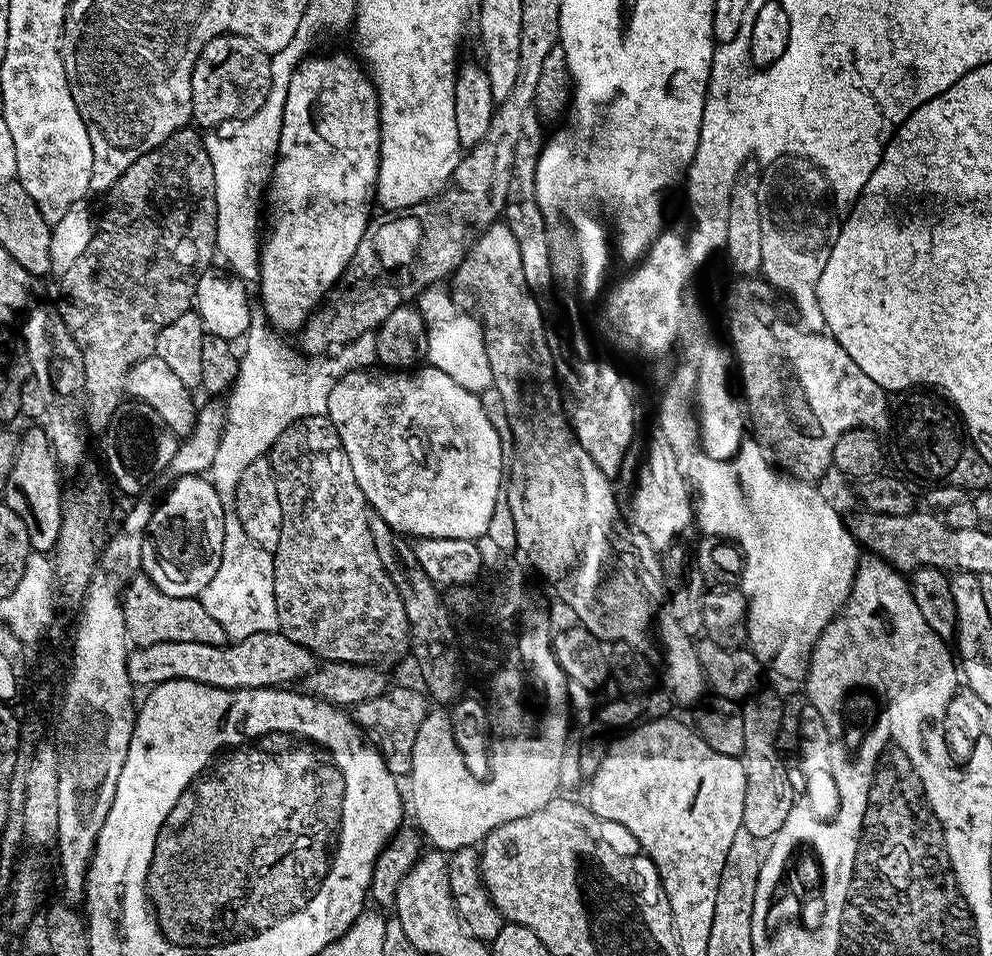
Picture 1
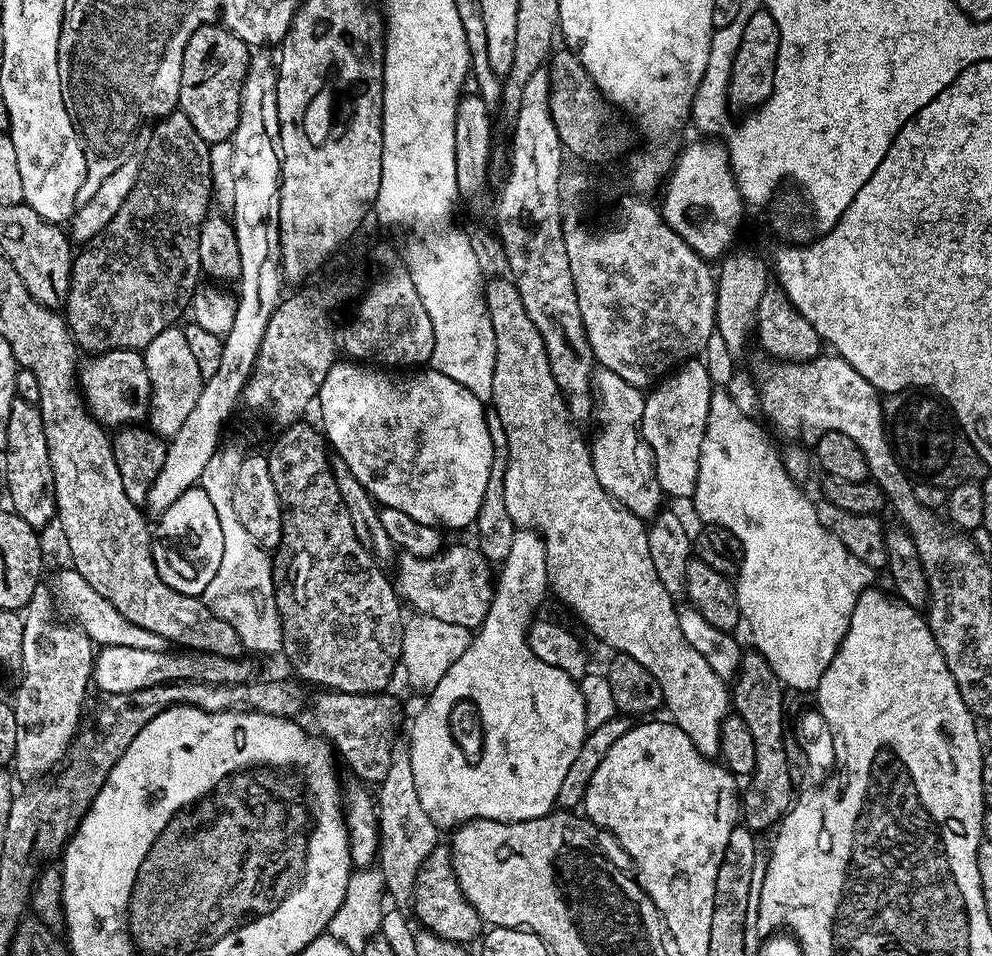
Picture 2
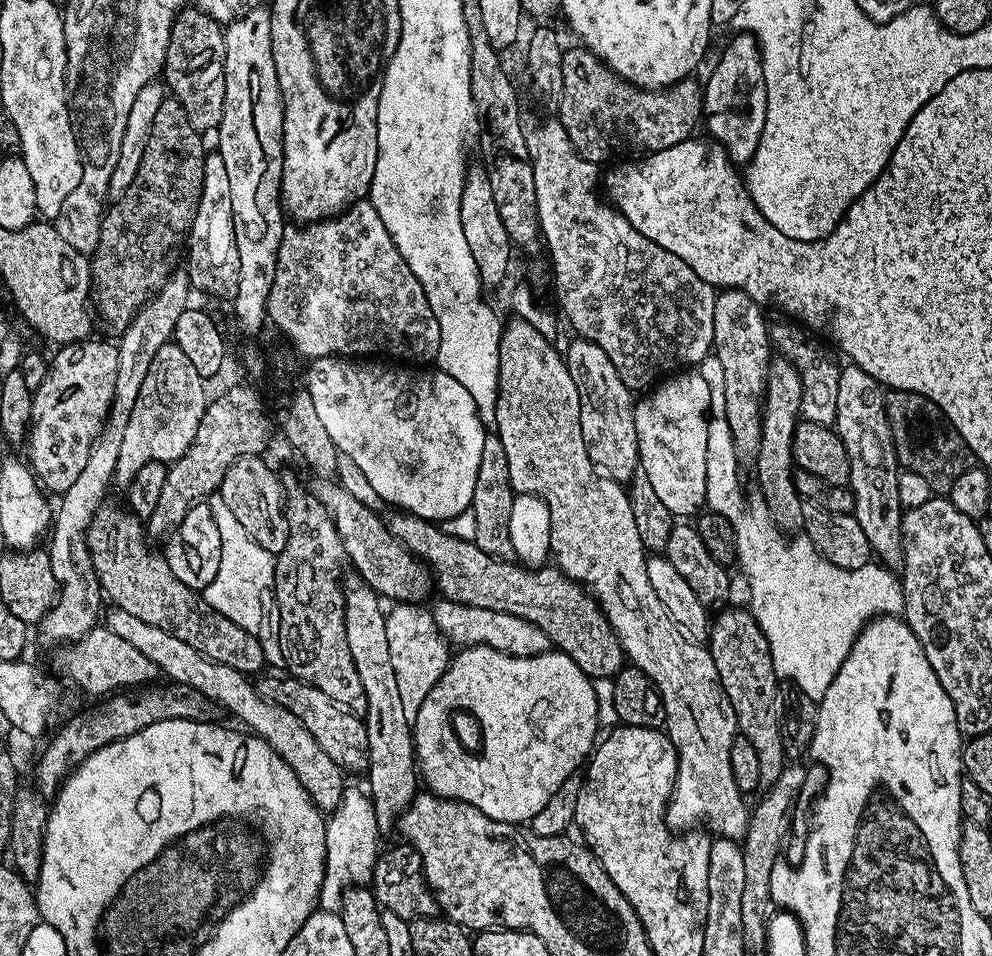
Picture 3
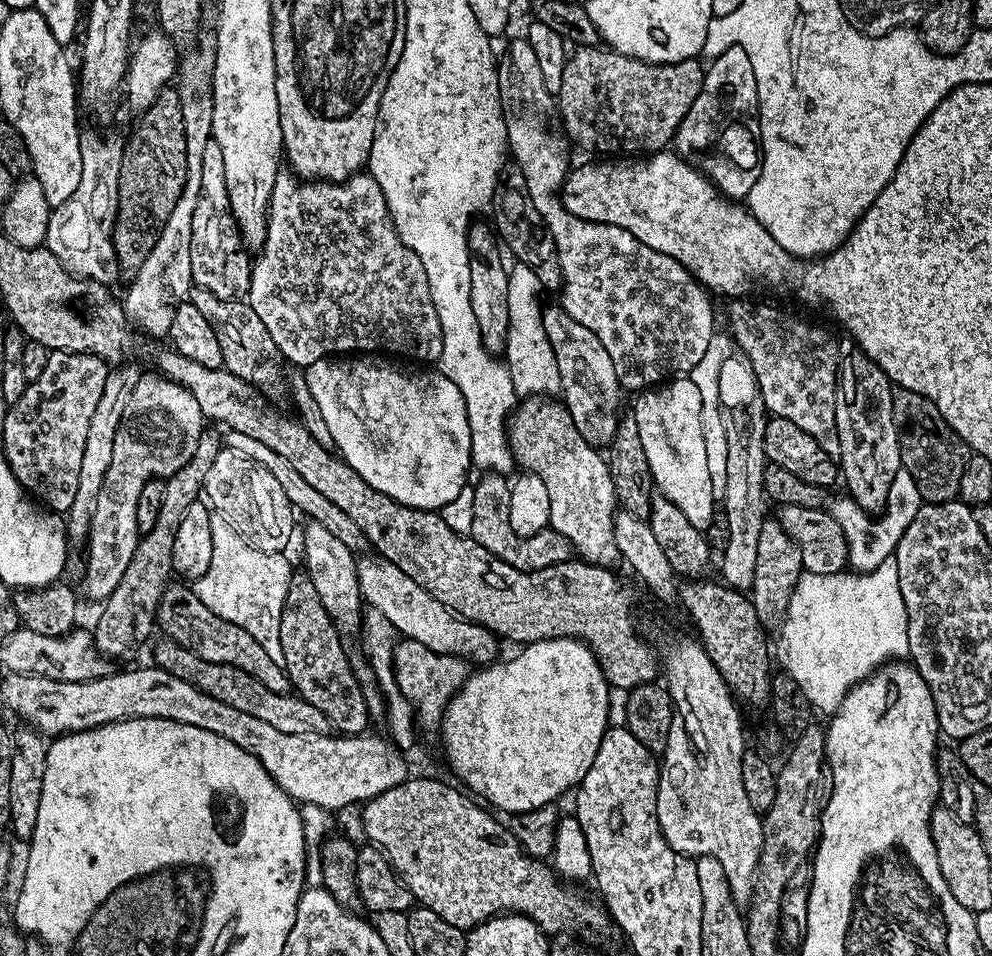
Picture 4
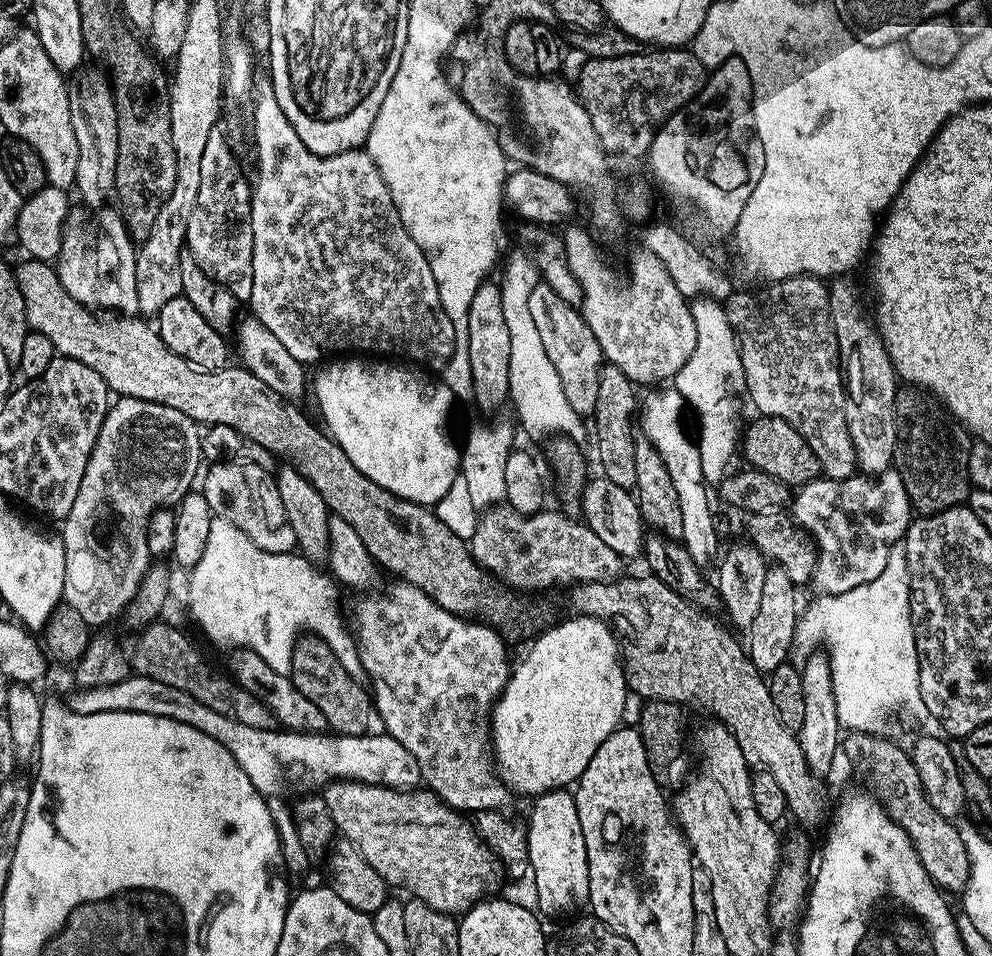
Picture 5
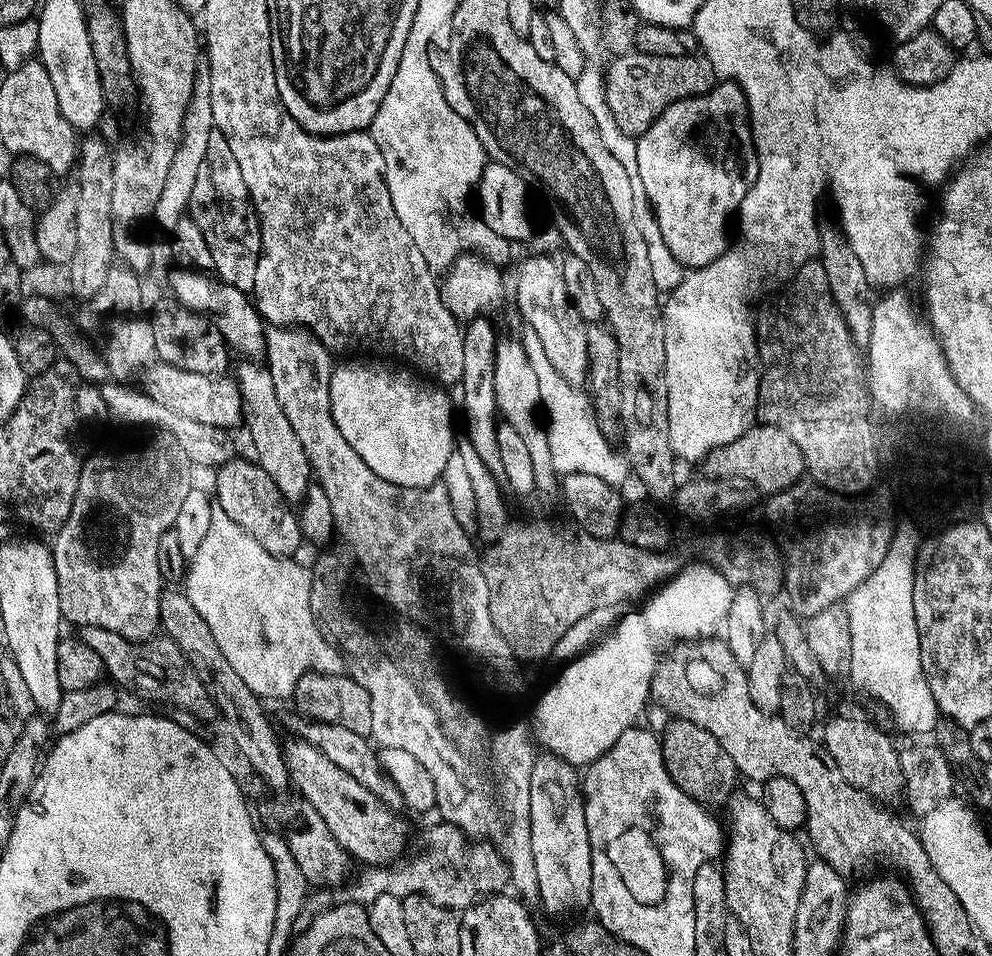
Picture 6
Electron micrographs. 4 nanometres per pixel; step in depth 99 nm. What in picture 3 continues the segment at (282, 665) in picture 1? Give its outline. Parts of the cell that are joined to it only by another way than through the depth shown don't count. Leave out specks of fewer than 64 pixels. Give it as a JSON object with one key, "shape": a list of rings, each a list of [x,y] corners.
{"shape":[[[97,626],[90,629],[81,640],[77,640],[64,648],[56,656],[56,664],[69,676],[76,680],[76,684],[84,692],[89,692],[98,698],[107,697],[117,690],[130,690],[135,686],[144,686],[155,676],[161,675],[160,668],[142,654],[142,650],[137,650],[130,642],[118,638],[106,626]]]}

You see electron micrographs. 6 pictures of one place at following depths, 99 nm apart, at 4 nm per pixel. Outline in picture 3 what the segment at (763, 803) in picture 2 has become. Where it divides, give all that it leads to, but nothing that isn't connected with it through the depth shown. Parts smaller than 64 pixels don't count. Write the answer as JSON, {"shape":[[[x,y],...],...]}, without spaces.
{"shape":[[[726,608],[713,617],[709,625],[708,649],[718,669],[719,681],[734,709],[739,735],[753,743],[761,765],[759,789],[767,792],[776,784],[788,759],[782,746],[782,682],[774,670],[766,636],[747,609]]]}

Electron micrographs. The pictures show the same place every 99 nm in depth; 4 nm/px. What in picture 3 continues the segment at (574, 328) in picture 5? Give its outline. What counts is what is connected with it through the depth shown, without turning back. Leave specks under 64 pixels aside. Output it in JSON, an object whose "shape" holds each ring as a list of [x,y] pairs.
{"shape":[[[583,338],[573,341],[566,351],[566,363],[570,378],[574,378],[574,386],[578,386],[582,442],[586,442],[590,462],[601,476],[615,480],[621,486],[627,485],[640,468],[633,389],[624,385],[602,346]]]}

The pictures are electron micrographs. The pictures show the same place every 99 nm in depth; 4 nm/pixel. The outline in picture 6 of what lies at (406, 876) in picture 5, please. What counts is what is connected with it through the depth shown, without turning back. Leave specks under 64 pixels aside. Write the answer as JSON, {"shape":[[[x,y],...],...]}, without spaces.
{"shape":[[[299,738],[289,739],[284,744],[284,761],[288,767],[288,779],[294,785],[295,791],[318,814],[322,814],[322,822],[330,826],[330,834],[338,838],[353,861],[364,866],[383,866],[405,855],[408,844],[408,824],[400,817],[395,808],[386,806],[382,798],[370,794],[358,778],[350,778],[342,766],[334,766],[322,750],[310,746]]]}

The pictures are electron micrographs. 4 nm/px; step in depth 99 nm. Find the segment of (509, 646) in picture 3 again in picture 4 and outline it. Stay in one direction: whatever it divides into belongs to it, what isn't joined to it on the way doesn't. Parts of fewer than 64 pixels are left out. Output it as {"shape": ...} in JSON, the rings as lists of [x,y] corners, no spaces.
{"shape":[[[379,554],[372,556],[361,555],[356,561],[358,586],[363,603],[369,608],[380,610],[393,624],[401,637],[422,642],[430,650],[440,653],[441,656],[462,656],[469,662],[484,666],[495,661],[496,643],[498,637],[489,628],[475,624],[473,620],[463,620],[456,613],[450,611],[438,598],[434,598],[410,574],[402,574],[398,566],[384,559]]]}

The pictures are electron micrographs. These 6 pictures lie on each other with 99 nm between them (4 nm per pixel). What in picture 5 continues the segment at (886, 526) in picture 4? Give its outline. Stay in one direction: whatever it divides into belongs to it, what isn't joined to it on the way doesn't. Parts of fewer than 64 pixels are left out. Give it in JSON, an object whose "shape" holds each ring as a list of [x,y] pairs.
{"shape":[[[890,467],[875,478],[857,474],[845,480],[811,480],[795,493],[790,504],[790,515],[812,537],[816,546],[816,569],[811,587],[816,587],[815,591],[821,596],[837,596],[866,582],[874,582],[874,578],[886,570],[886,558],[890,558],[890,550],[901,543],[908,533],[908,525],[914,519],[914,509],[906,494],[906,486],[902,486],[902,474],[898,474],[895,467]]]}

